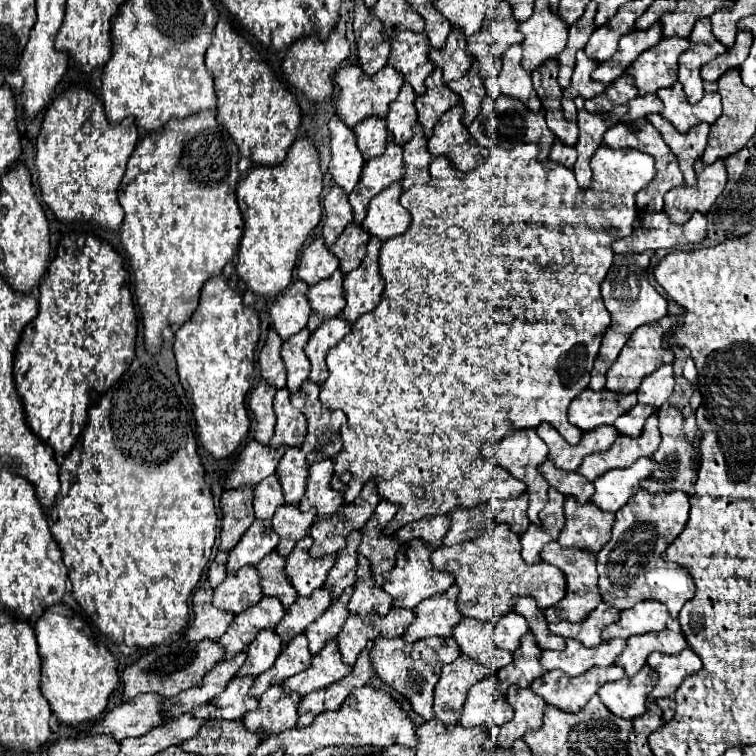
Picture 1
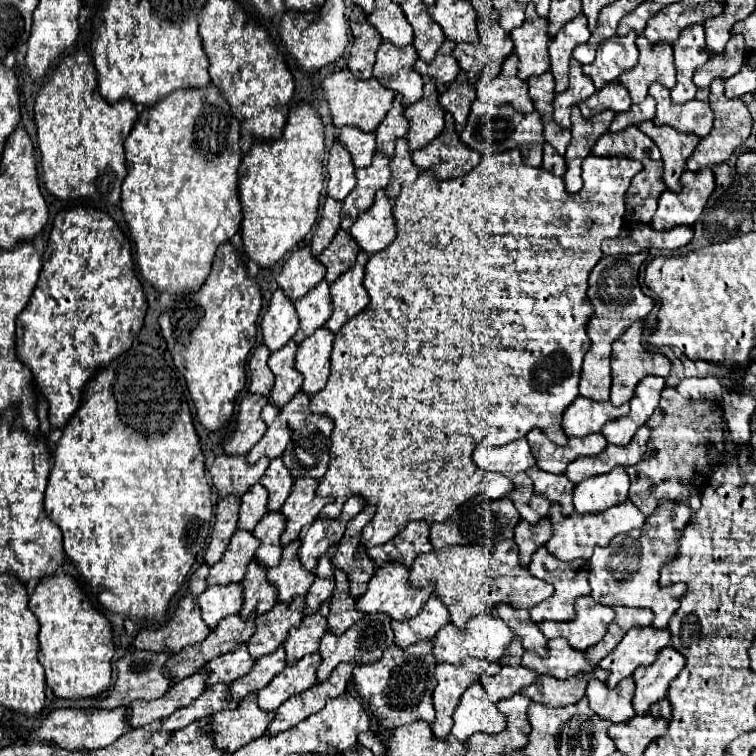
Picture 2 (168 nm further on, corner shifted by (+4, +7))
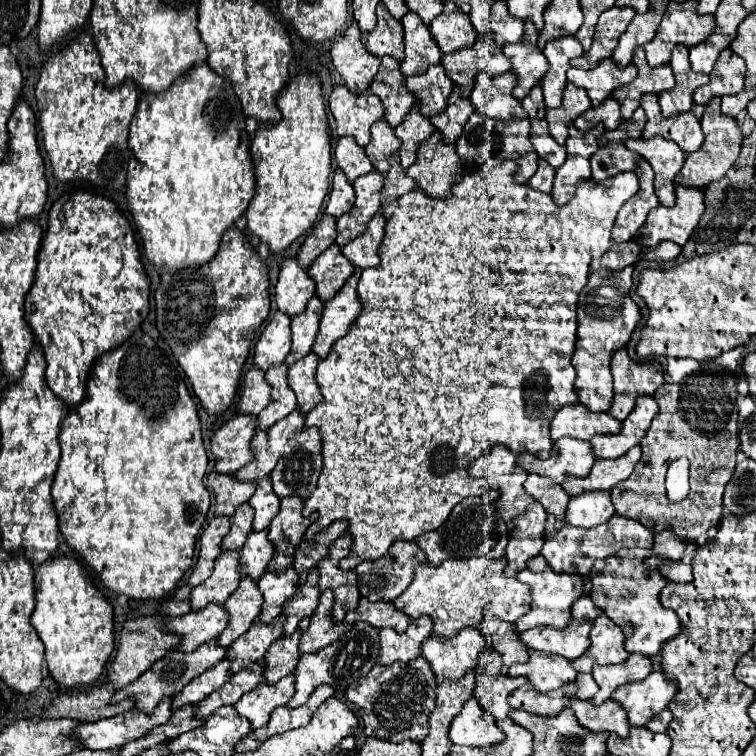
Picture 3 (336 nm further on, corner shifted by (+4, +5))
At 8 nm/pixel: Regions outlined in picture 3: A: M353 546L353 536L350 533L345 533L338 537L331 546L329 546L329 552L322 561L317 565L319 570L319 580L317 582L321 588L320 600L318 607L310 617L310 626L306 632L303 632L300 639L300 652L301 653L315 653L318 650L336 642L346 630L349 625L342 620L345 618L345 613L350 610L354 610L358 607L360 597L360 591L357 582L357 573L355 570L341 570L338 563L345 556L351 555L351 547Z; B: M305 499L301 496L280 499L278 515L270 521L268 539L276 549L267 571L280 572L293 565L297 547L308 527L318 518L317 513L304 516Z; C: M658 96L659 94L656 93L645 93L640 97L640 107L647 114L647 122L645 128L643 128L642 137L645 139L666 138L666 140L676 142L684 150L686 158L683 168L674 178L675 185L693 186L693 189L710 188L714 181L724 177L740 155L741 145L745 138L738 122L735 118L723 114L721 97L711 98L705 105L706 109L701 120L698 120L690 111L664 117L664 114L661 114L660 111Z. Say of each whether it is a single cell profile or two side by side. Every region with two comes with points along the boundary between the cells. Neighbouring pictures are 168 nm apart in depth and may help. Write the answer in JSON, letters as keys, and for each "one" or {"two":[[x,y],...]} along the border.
{"A":{"two":[[321,590],[328,587],[332,591],[334,598],[331,607],[332,618],[342,622]]},"B":"one","C":{"two":[[701,120],[700,124],[704,140],[698,149],[686,153]]}}

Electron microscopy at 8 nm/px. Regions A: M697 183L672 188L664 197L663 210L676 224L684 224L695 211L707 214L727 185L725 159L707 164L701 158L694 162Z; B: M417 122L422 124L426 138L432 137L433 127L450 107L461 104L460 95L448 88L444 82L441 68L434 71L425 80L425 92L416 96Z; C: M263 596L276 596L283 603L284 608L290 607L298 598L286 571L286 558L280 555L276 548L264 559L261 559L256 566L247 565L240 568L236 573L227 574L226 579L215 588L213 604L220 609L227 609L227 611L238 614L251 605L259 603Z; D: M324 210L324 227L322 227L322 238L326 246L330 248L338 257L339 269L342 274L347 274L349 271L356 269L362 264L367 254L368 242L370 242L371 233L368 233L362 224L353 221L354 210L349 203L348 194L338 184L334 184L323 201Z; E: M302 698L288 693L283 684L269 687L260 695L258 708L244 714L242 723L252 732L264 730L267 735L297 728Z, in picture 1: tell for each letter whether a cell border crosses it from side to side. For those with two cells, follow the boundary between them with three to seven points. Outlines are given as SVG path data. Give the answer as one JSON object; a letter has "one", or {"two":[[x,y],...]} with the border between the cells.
{"A":"one","B":"one","C":{"two":[[256,566],[260,581],[263,595]]},"D":{"two":[[352,219],[340,233],[330,247]]},"E":"one"}

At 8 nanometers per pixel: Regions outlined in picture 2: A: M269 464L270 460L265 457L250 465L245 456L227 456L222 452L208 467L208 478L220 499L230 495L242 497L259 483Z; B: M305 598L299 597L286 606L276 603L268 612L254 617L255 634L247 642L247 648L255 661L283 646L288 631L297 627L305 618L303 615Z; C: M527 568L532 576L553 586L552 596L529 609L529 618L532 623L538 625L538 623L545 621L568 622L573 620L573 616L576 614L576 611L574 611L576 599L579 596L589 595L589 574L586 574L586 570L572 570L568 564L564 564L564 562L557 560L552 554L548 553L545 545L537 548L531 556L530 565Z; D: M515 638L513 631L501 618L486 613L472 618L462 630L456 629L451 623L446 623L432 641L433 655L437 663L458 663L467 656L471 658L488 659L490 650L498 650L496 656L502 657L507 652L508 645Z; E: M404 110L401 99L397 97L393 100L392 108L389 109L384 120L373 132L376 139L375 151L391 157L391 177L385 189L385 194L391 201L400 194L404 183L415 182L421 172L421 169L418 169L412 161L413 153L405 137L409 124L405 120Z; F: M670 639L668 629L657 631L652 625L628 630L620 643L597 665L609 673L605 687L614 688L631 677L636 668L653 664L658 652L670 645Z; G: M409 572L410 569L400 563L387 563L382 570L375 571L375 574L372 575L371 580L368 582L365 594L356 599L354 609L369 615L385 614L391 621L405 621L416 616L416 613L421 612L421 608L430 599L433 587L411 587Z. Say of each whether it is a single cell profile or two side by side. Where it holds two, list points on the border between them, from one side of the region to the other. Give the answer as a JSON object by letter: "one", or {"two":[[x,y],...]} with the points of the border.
{"A":"one","B":"one","C":"one","D":"one","E":{"two":[[405,137],[399,137],[394,142],[392,156]]},"F":"one","G":"one"}

